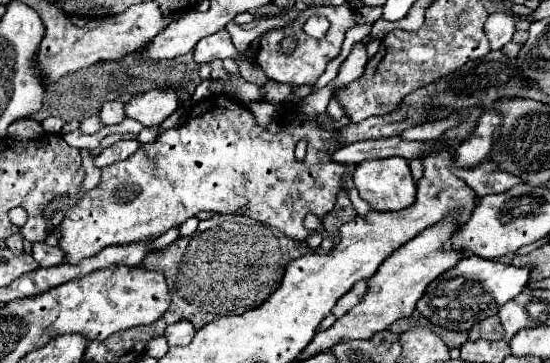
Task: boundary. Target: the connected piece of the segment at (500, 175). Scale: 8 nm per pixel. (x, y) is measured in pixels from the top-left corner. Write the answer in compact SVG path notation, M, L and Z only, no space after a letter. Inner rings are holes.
M492 160L480 164L480 168L472 168L472 172L458 172L456 176L464 178L464 182L476 192L476 196L500 194L500 192L506 192L512 186L524 182L520 176L502 170Z

